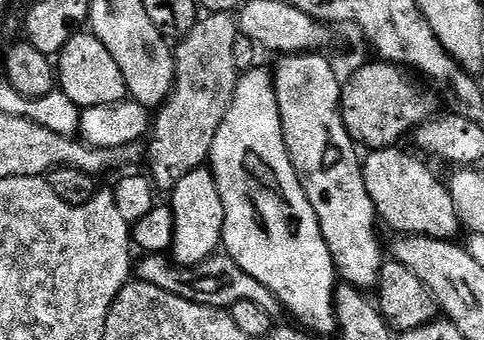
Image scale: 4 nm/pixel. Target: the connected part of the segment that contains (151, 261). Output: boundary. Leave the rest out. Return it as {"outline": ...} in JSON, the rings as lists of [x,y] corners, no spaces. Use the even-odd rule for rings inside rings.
{"outline":[[[225,252],[213,254],[208,260],[195,266],[181,267],[166,254],[147,254],[141,260],[143,262],[136,266],[137,281],[164,288],[164,292],[175,294],[184,300],[225,311],[240,304],[240,300],[252,300],[252,304],[260,304],[260,308],[264,308],[271,316],[277,315],[277,310],[280,310],[278,297],[264,288],[264,284],[260,284],[256,276],[248,276],[248,272],[244,272],[244,268],[240,268],[240,264],[236,264],[236,260],[232,260]]]}

